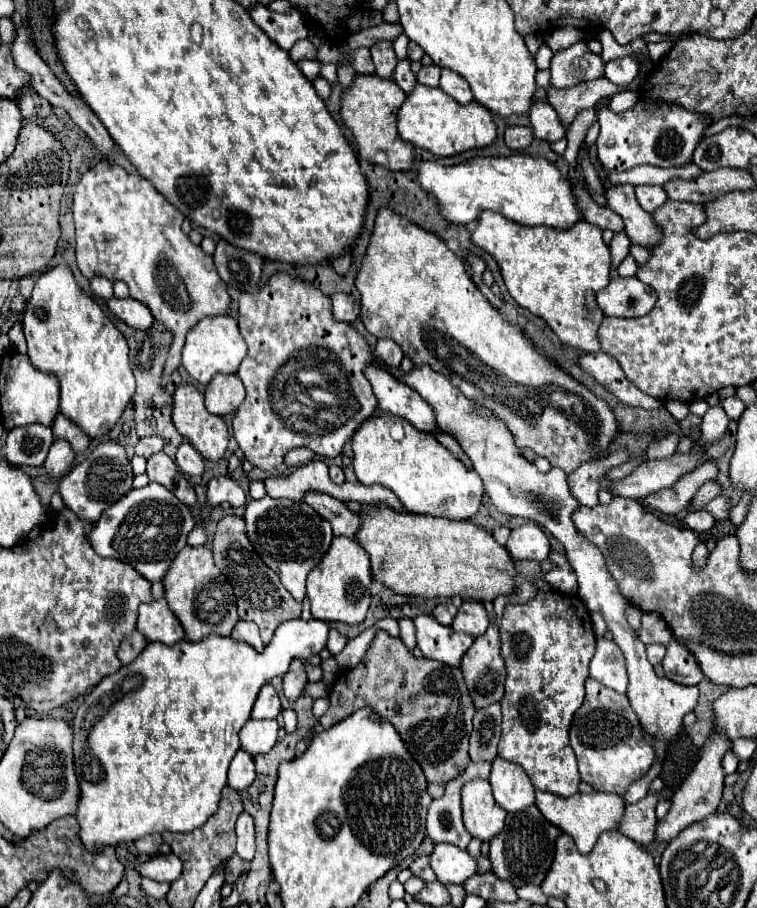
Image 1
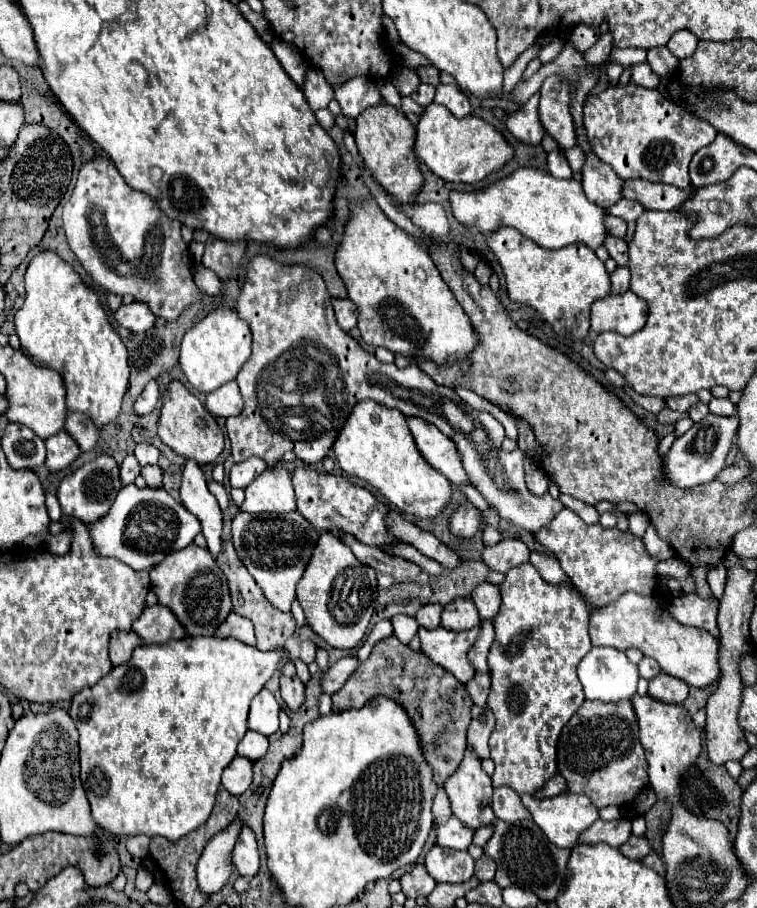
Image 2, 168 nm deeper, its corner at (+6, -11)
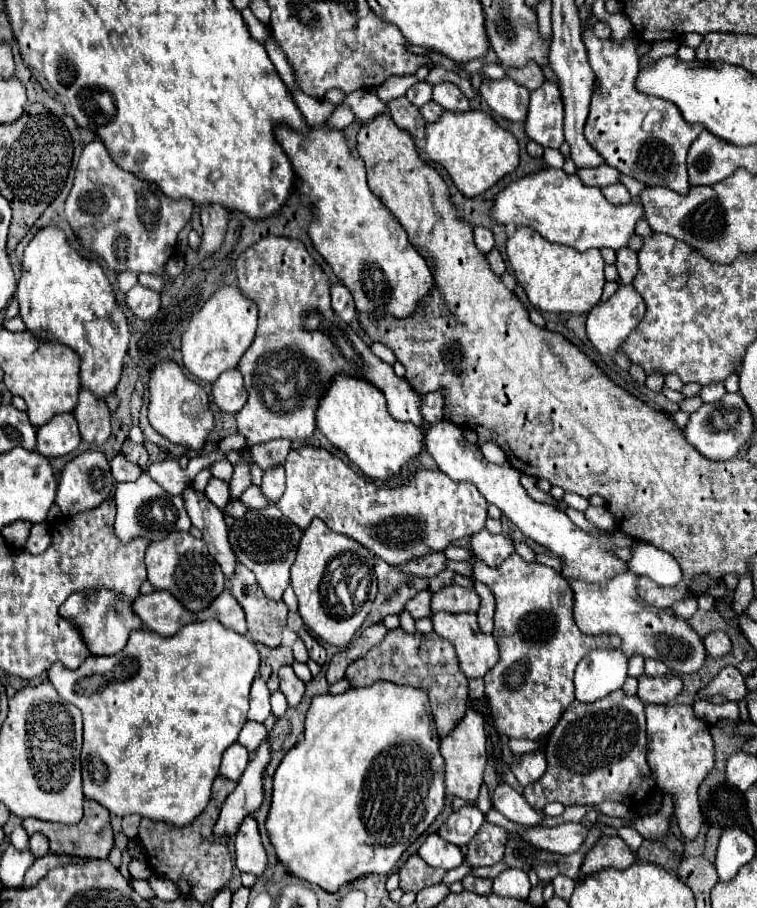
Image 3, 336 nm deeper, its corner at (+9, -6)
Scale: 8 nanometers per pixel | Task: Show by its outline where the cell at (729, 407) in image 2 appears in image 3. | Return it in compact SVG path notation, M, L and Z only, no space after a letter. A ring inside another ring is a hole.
M708 383L700 389L700 397L704 403L710 403L710 401L718 401L718 397L722 397L722 393L726 393L724 389L724 383Z

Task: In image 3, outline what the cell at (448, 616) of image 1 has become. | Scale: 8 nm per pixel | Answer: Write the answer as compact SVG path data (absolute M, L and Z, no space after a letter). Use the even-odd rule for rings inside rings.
M418 591L408 603L406 603L406 611L414 617L414 619L422 619L422 617L426 617L426 615L430 615L432 611L430 611L430 593L428 591Z

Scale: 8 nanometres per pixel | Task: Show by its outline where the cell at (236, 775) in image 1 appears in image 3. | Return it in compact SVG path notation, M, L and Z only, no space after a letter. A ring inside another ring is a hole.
M234 743L230 745L224 755L222 755L222 765L220 765L220 775L230 777L232 781L238 781L240 775L244 773L246 765L248 765L248 751L244 745Z

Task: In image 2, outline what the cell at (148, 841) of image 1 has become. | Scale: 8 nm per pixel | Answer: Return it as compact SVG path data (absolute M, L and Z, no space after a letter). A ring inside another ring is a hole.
M129 838L127 840L127 850L135 858L141 858L141 860L147 858L147 854L149 854L149 838Z

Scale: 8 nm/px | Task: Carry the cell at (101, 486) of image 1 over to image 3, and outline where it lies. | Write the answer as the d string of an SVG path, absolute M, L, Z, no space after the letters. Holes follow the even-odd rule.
M84 451L64 467L60 483L58 483L56 505L60 507L62 515L66 515L66 517L72 517L72 515L82 513L86 509L94 509L112 493L112 483L114 483L114 477L110 473L110 463L104 457L104 453Z

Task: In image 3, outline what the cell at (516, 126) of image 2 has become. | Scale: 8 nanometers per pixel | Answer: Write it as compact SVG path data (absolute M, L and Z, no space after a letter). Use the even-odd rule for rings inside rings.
M508 75L500 81L482 81L480 95L486 99L490 109L508 121L524 121L528 109L528 89L516 85Z

